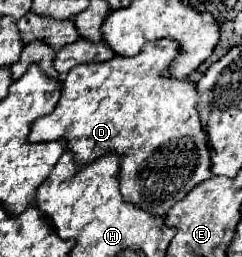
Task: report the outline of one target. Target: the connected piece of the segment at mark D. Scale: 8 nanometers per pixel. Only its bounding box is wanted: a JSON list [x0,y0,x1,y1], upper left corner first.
[28,39,212,217]

